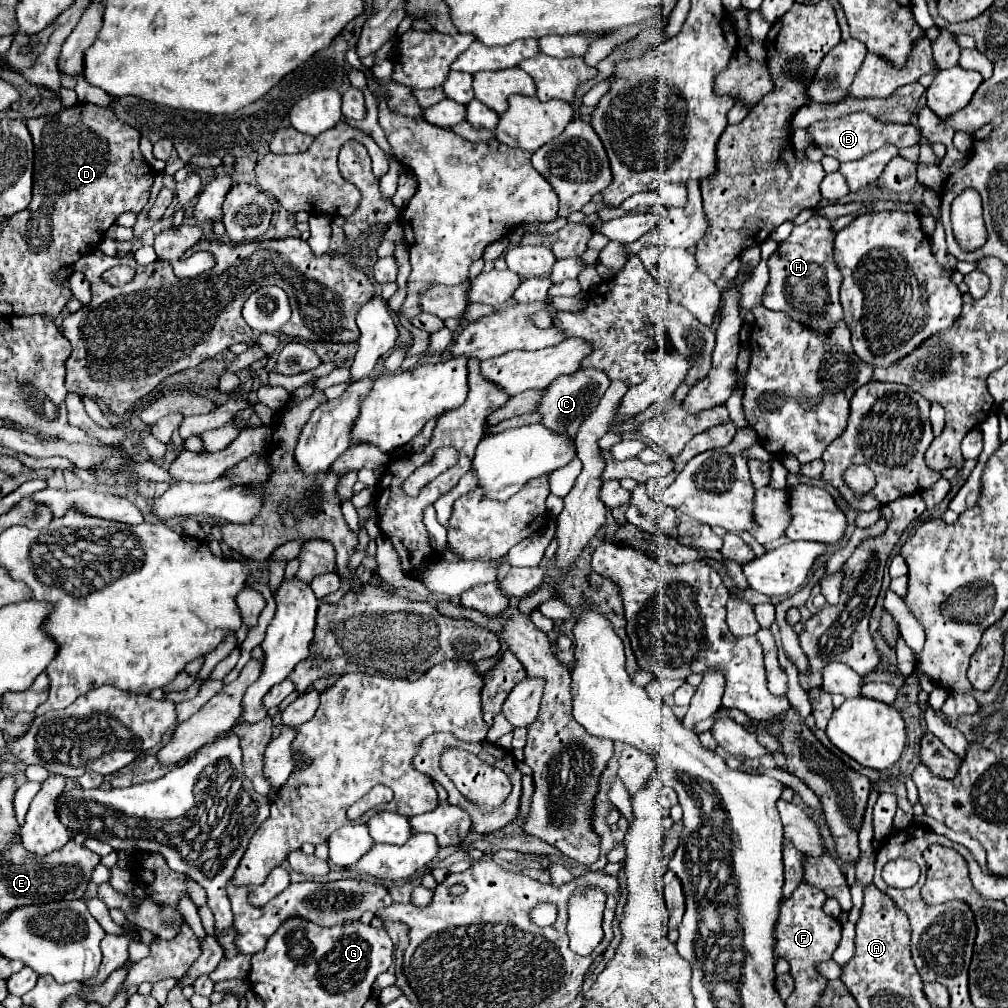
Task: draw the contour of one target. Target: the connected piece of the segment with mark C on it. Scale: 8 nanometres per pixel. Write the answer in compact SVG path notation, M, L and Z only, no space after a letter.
M578 370L570 376L556 378L546 388L546 394L542 396L542 400L536 406L536 412L542 416L540 424L546 426L548 430L554 430L556 434L566 434L568 438L574 438L580 424L590 416L590 412L594 412L594 408L598 406L598 402L608 386L610 386L610 380L606 378L606 374L602 374L598 370Z

